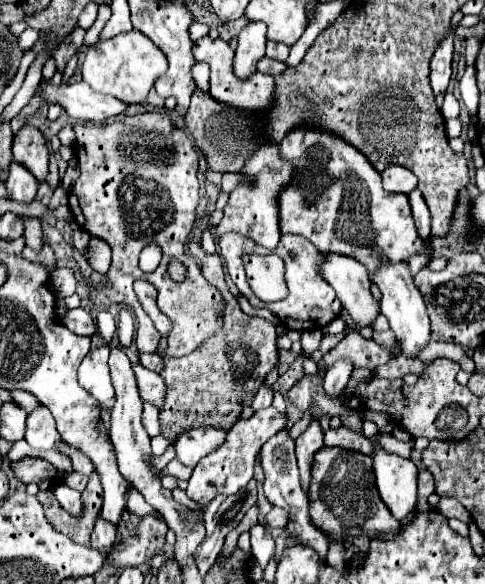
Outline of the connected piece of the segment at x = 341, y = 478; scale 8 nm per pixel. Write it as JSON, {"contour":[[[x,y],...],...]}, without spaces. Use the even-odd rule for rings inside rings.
{"contour":[[[321,447],[315,453],[311,475],[307,493],[309,515],[315,527],[327,531],[333,539],[343,541],[345,535],[377,537],[379,533],[399,533],[399,521],[387,511],[387,505],[381,501],[375,487],[371,457],[349,449]]]}

